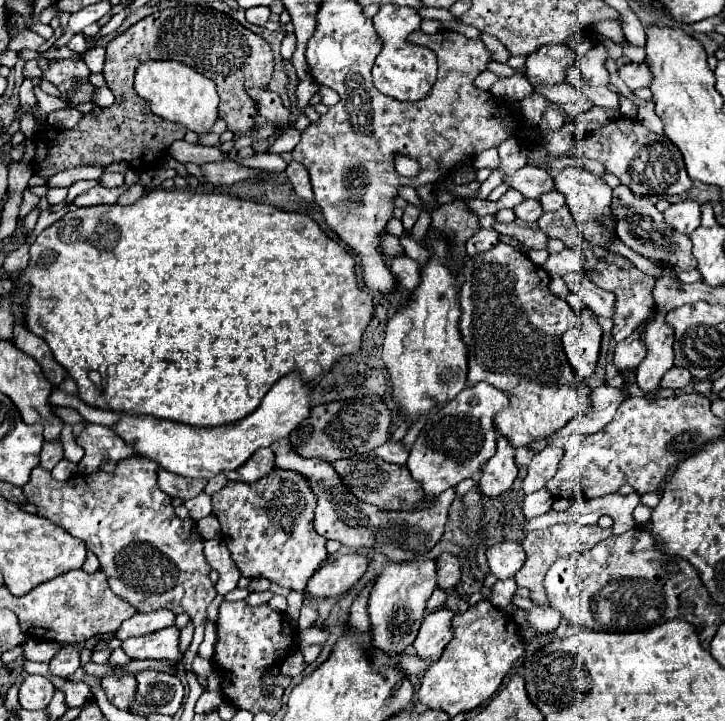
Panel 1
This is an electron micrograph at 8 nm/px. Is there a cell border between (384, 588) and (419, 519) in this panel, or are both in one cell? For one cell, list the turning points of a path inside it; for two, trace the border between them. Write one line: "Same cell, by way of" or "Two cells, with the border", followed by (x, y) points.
Two cells, with the border (392, 562), (413, 563), (413, 561), (418, 561)

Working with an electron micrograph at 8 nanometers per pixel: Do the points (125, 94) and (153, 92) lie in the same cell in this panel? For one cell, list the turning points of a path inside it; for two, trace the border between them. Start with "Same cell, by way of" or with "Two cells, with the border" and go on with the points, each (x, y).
Two cells, with the border (178, 124), (156, 116), (150, 108), (150, 103), (141, 96), (138, 96), (135, 89), (135, 73), (138, 66), (147, 61), (179, 62)

